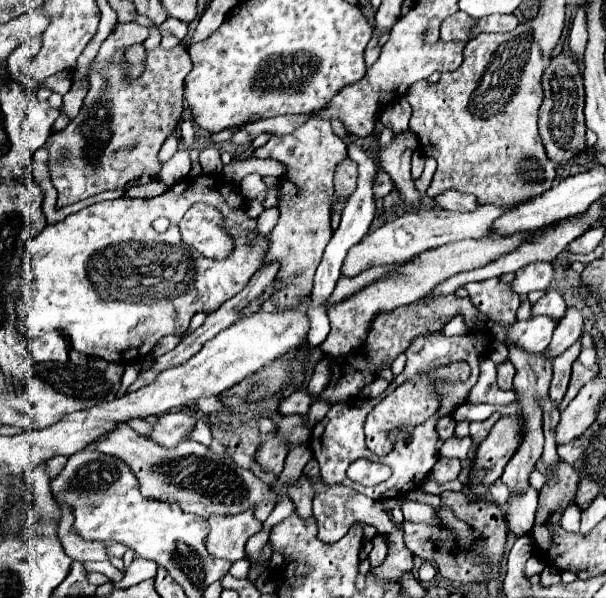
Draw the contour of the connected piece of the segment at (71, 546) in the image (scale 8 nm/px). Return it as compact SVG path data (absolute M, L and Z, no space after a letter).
M57 502L59 510L61 510L61 522L59 522L59 540L61 540L61 546L63 550L73 558L73 560L79 560L79 562L85 562L85 560L111 560L111 563L119 570L125 572L126 567L122 558L109 558L105 554L105 544L103 542L89 542L89 540L83 540L79 538L75 532L73 532L73 514L71 510L67 508L67 504L61 504Z

